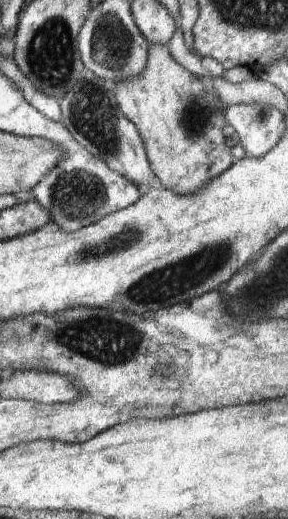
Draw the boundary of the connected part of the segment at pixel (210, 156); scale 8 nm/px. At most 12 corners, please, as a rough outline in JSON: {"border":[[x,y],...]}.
{"border":[[149,43],[110,87],[154,175],[187,196],[233,163],[222,98]]}

